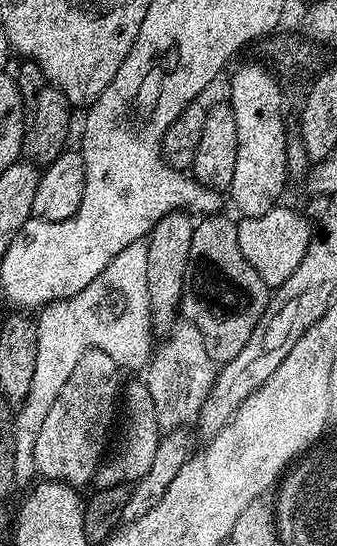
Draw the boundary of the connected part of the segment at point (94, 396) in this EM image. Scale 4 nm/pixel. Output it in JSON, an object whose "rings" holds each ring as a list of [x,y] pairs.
{"rings":[[[88,349],[79,357],[77,365],[66,379],[65,386],[58,393],[58,398],[54,399],[46,418],[42,419],[42,426],[39,427],[34,439],[34,463],[36,472],[41,478],[63,481],[64,484],[73,487],[81,487],[80,485],[86,484],[87,481],[89,484],[95,478],[96,469],[102,464],[102,458],[109,448],[110,438],[114,433],[112,419],[118,415],[118,402],[122,393],[120,376],[122,373],[119,366],[104,351]]]}

